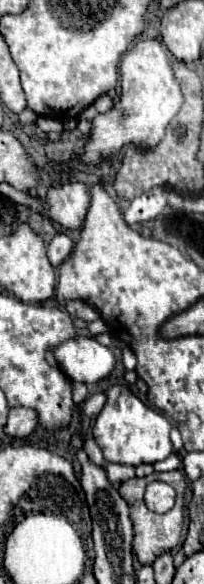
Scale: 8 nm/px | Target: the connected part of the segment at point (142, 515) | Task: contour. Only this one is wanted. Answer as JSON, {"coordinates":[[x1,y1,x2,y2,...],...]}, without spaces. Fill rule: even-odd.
{"coordinates":[[173,469,173,471,167,471,167,473,151,473,147,477,133,477,133,479,127,479,121,483,119,487,119,495,127,501,129,505,129,511,131,511,131,521,133,521,133,551,139,559,139,563,143,565,151,565,161,553,167,553,171,549,175,549,181,541,181,531,183,531,183,505,185,505,185,487,187,487,187,479,183,473,179,473,179,469],[157,479,171,479,171,485,173,489,177,491,177,501,175,501,175,507,163,515,159,513,153,513,145,507,143,503,143,493,145,493,145,487,151,483,151,481,157,481]]}

